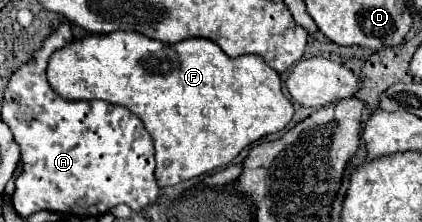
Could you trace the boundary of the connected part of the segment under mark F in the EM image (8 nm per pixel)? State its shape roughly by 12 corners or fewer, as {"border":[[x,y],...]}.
{"border":[[128,31],[52,53],[62,99],[138,115],[160,187],[230,165],[294,107],[258,55]]}

